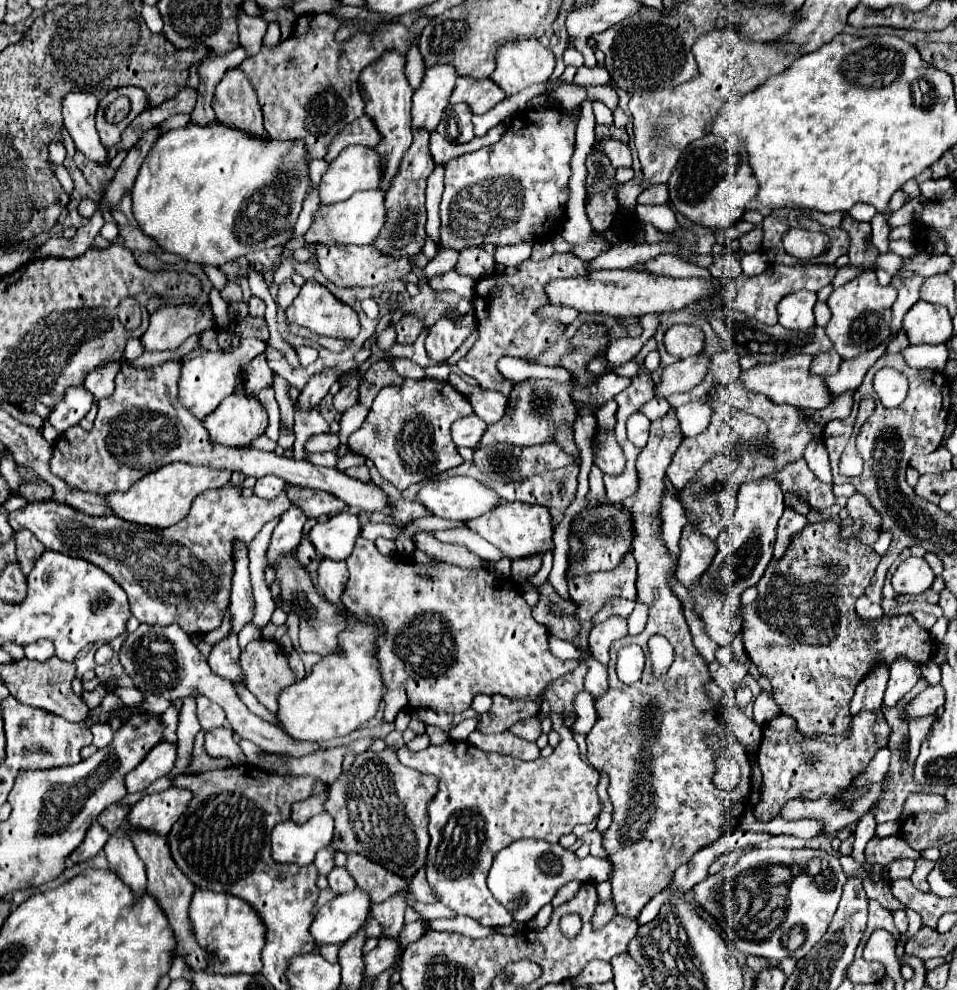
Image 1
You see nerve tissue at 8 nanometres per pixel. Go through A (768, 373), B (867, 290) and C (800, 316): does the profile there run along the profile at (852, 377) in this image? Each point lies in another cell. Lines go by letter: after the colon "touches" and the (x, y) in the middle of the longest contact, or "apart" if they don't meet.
A: touches (827, 387)
B: touches (864, 351)
C: apart

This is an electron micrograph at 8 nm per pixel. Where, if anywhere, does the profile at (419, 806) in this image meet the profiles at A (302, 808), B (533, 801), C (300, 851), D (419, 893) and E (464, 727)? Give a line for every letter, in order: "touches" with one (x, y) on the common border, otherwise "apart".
A: touches (326, 800)
B: touches (428, 802)
C: touches (333, 826)
D: touches (417, 871)
E: apart

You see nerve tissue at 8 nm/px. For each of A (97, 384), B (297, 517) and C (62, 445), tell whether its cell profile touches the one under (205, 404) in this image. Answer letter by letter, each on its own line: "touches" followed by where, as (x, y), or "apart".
A: apart
B: apart
C: touches (178, 398)

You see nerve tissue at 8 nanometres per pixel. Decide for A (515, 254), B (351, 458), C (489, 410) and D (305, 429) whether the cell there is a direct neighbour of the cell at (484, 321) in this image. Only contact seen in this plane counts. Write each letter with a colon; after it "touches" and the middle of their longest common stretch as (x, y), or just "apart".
A: touches (516, 268)
B: apart
C: touches (493, 390)
D: apart

